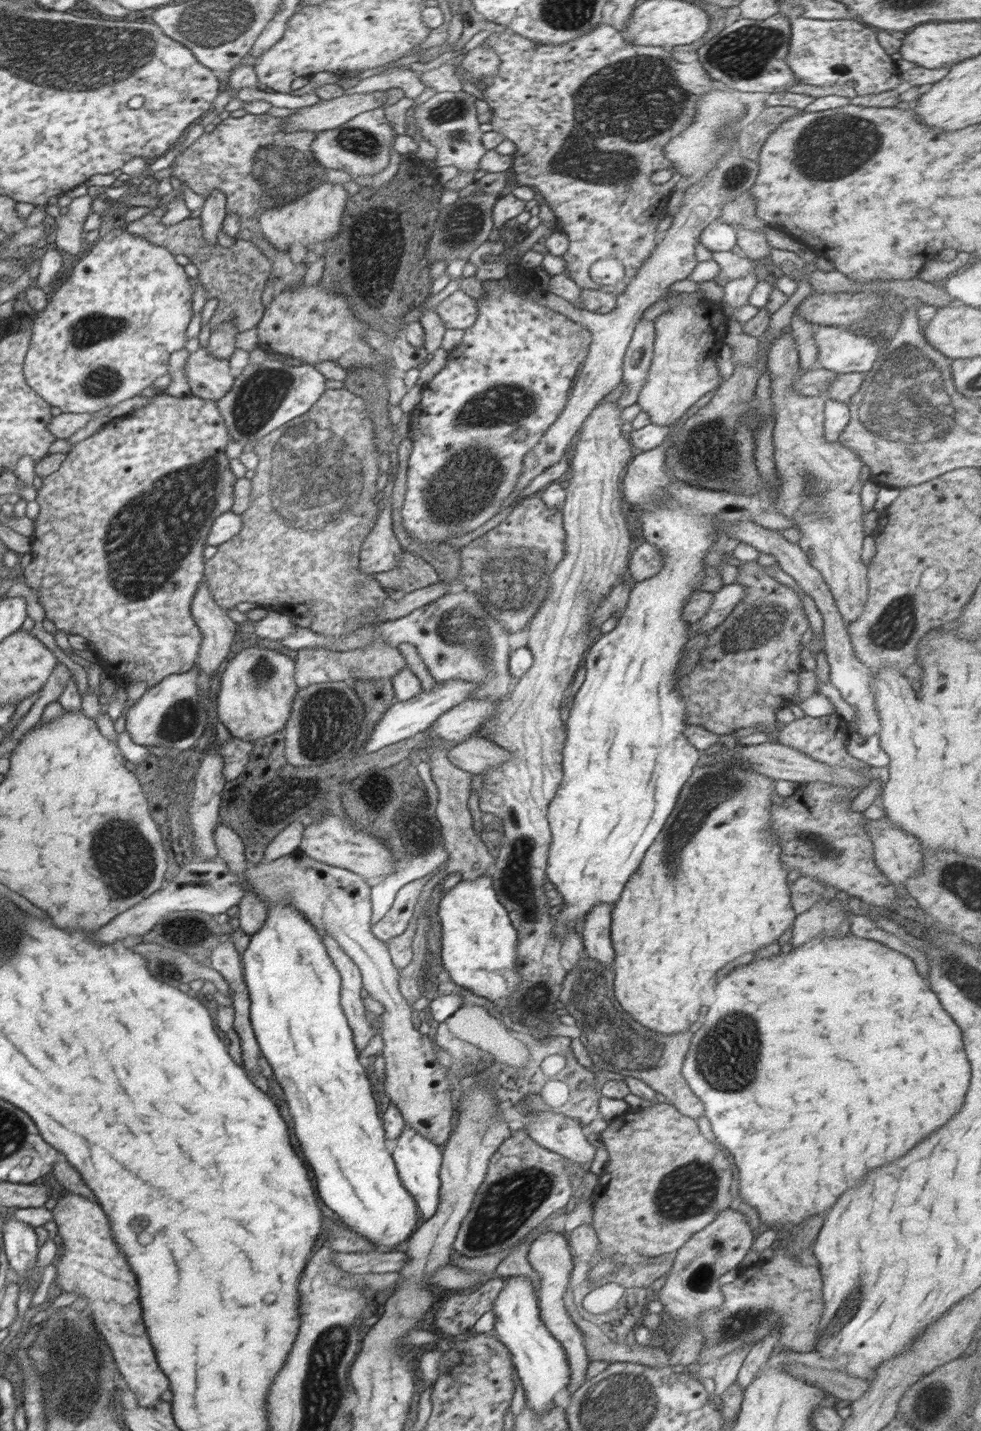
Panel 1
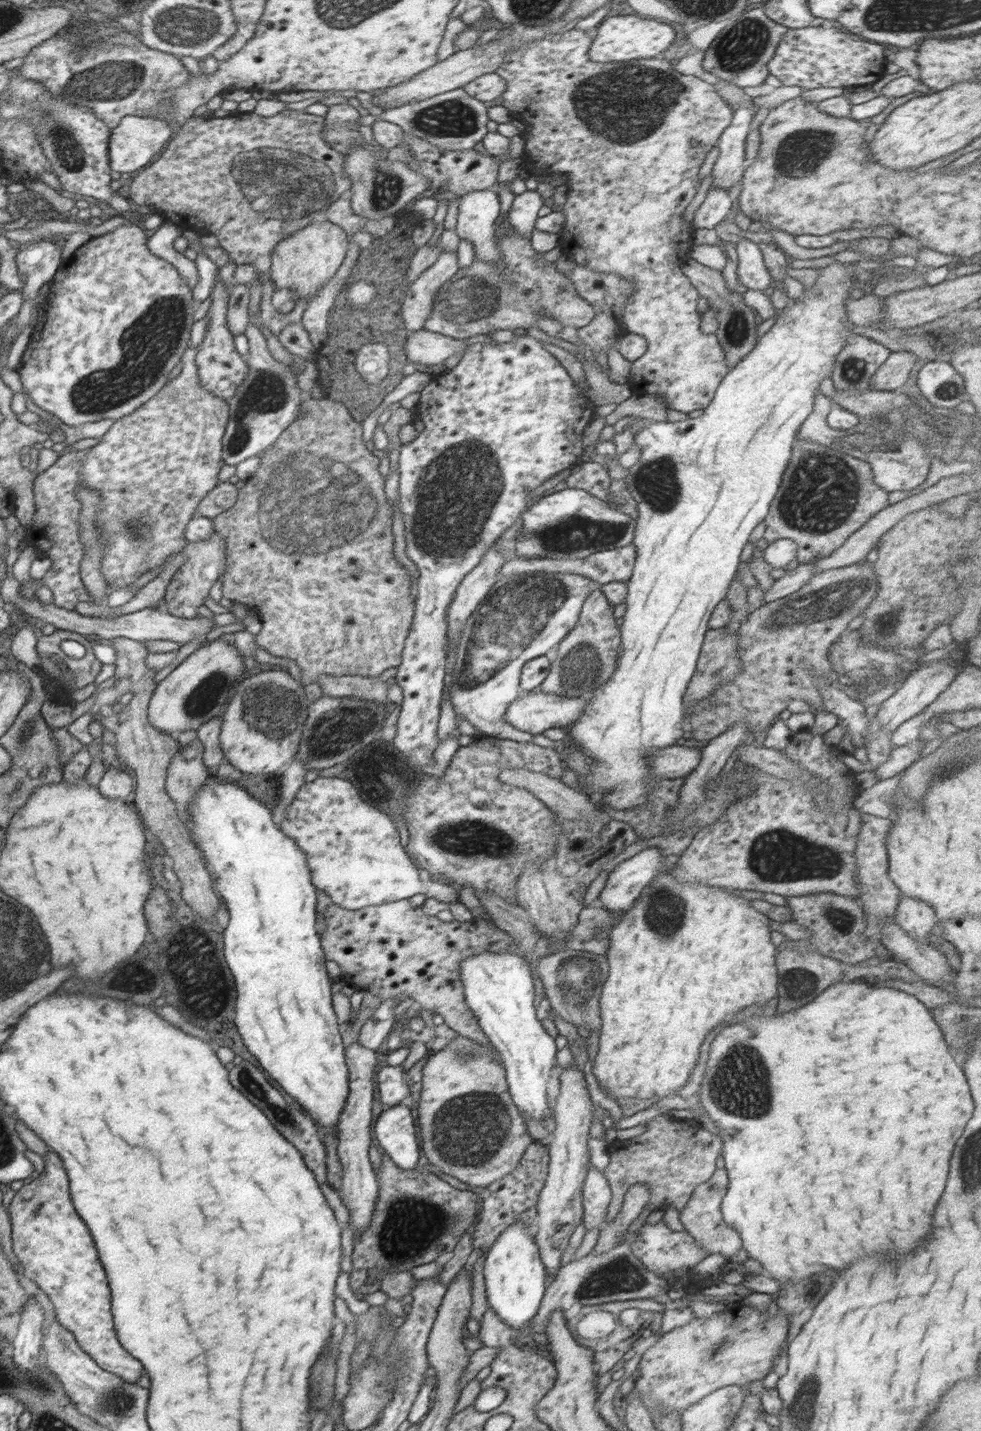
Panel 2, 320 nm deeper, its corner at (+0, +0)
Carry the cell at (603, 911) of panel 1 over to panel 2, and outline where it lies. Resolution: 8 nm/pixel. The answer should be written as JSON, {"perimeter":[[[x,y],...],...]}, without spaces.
{"perimeter":[[[647,847],[615,866],[599,894],[603,908],[613,913],[625,912],[665,867],[665,856],[658,848]]]}

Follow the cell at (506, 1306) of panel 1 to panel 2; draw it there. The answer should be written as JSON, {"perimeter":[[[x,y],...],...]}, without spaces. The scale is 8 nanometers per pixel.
{"perimeter":[[[522,1221],[510,1224],[497,1236],[485,1256],[483,1274],[487,1304],[514,1330],[533,1325],[531,1320],[539,1311],[548,1286],[547,1268],[540,1258],[533,1231],[533,1225],[525,1225]]]}

